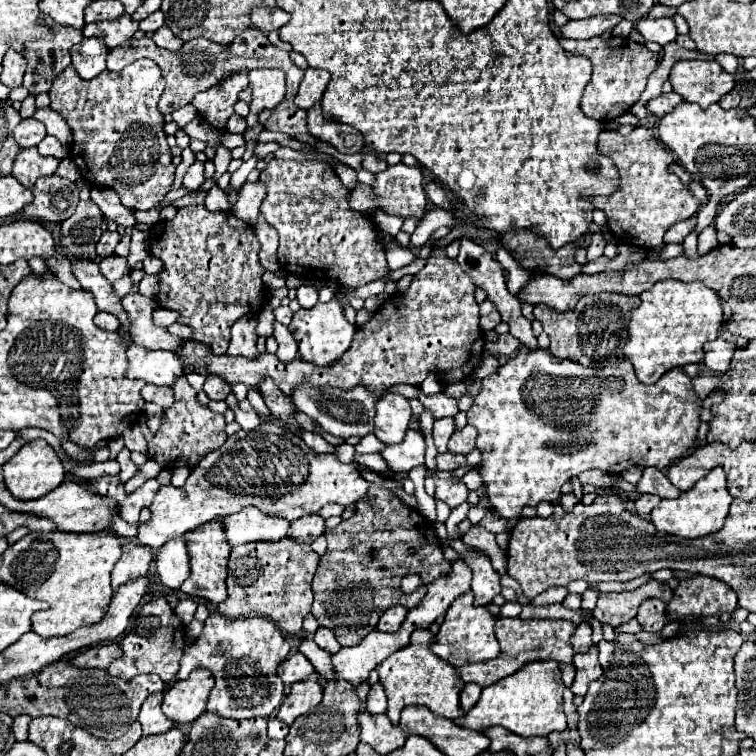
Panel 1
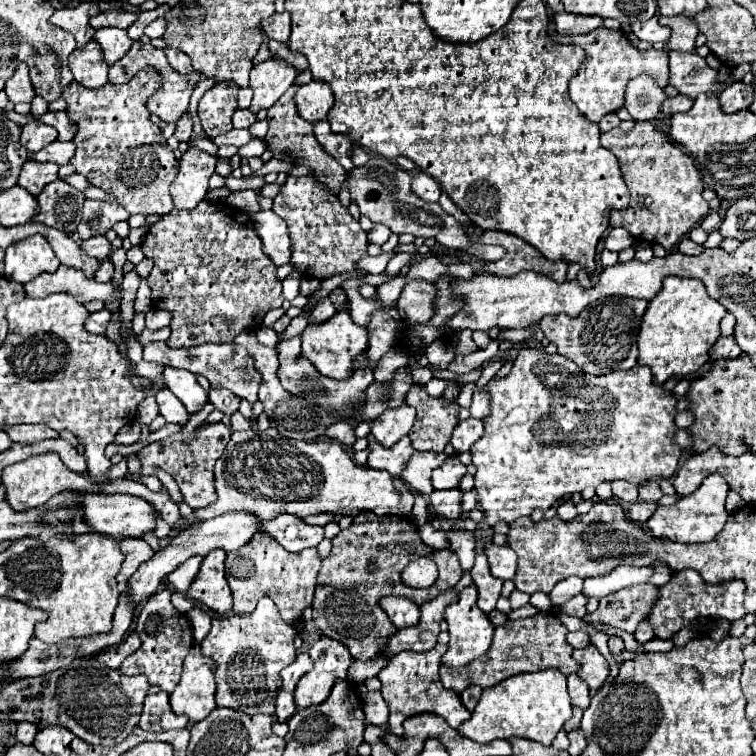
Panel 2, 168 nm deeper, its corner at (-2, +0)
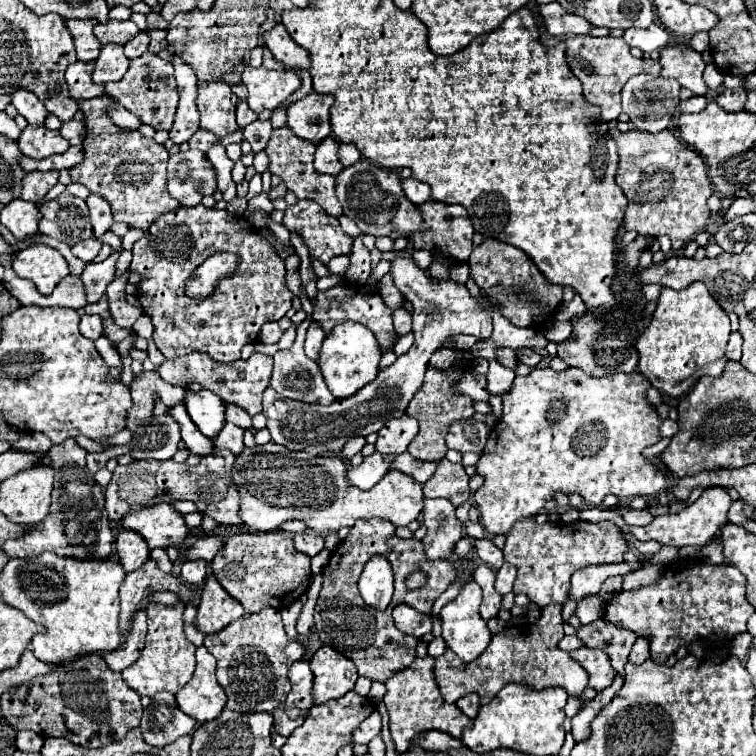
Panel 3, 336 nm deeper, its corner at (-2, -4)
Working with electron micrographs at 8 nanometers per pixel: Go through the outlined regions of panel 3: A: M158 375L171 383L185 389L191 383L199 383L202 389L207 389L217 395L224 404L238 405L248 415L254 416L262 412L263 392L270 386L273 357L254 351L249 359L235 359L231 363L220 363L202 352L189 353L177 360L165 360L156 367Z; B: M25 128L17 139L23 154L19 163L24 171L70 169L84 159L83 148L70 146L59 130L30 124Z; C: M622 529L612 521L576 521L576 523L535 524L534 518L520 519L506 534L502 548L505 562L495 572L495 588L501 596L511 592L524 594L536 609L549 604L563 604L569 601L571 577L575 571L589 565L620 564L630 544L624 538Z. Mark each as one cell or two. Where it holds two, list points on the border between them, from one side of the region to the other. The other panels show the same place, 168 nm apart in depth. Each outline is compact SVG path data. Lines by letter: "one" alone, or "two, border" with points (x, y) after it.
A: one
B: two, border (71, 146), (62, 152), (42, 158), (23, 156)
C: two, border (505, 562), (510, 562), (516, 567), (515, 581), (512, 586), (513, 591)

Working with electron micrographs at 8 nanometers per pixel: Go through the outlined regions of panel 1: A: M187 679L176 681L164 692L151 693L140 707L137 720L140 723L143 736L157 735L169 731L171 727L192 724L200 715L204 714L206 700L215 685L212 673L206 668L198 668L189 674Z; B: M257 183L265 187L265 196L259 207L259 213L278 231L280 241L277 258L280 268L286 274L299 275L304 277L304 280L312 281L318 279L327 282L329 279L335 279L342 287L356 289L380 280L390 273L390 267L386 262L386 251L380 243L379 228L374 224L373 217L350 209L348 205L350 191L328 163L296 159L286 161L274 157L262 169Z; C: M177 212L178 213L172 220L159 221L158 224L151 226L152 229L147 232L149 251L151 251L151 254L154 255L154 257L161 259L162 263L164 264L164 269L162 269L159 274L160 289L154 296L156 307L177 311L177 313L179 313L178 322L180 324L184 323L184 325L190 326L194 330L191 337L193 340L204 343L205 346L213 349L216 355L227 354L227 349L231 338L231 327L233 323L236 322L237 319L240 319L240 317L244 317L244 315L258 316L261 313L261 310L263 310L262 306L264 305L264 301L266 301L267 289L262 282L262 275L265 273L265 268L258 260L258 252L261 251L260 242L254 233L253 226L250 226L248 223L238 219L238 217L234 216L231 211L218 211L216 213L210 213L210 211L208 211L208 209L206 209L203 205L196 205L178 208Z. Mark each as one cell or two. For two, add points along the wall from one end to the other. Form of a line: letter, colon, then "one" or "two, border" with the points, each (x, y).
A: two, border (163, 692), (160, 706), (161, 711), (175, 725)
B: one
C: one

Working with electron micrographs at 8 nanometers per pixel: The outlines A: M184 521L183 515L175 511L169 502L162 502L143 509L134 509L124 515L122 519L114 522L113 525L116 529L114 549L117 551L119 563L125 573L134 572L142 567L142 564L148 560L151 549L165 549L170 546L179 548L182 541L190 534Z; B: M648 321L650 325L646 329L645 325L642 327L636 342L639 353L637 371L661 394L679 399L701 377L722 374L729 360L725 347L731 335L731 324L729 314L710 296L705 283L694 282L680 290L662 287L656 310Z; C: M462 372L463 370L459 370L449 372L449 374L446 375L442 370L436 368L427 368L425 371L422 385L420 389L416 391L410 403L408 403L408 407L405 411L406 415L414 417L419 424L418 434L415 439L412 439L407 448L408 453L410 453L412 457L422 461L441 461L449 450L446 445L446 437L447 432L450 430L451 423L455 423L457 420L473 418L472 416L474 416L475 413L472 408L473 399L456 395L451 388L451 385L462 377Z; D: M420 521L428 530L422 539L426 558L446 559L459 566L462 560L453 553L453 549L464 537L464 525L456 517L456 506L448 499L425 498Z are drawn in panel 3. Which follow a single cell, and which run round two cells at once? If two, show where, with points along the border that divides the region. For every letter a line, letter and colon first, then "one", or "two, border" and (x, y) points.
A: two, border (116, 531), (119, 529), (133, 530), (141, 536), (149, 549)
B: one
C: one
D: one

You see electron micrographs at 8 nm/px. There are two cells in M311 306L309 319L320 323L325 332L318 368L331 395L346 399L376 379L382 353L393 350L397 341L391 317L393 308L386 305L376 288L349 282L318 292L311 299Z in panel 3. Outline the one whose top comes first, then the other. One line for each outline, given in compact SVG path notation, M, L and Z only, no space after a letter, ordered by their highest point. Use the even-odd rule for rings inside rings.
M345 282L326 291L318 292L311 299L311 306L309 319L320 323L325 334L329 334L333 327L339 323L358 322L368 327L368 330L374 334L382 352L393 350L395 341L397 341L397 333L394 330L391 317L393 308L386 305L376 288L371 288L367 284Z
M343 322L333 327L329 334L325 334L317 365L331 395L334 395L335 399L346 399L376 379L382 353L368 327L358 322Z

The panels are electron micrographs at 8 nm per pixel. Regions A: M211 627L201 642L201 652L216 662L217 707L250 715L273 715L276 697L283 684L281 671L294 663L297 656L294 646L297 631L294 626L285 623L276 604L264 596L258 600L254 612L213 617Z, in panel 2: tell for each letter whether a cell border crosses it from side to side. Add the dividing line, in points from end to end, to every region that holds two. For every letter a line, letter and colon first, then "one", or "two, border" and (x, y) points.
A: one

